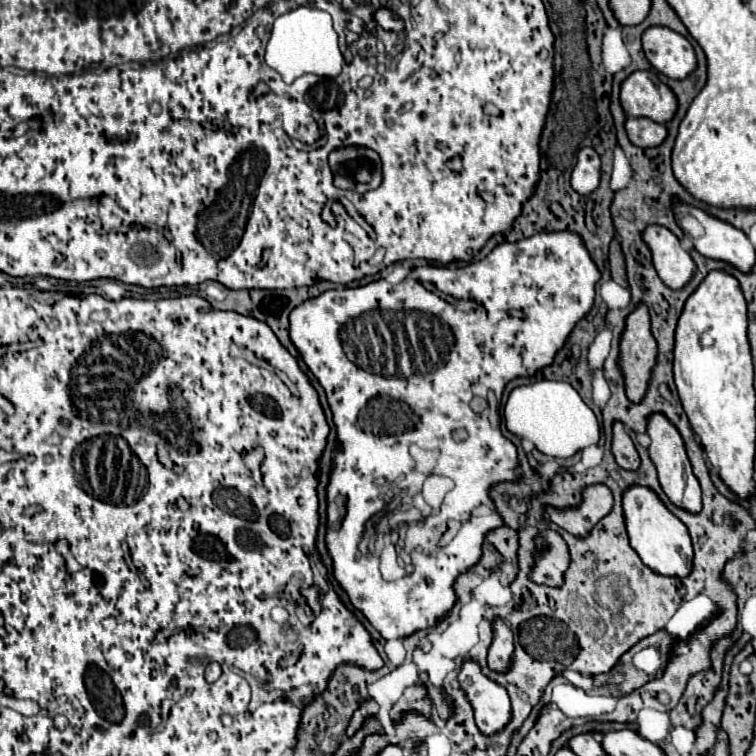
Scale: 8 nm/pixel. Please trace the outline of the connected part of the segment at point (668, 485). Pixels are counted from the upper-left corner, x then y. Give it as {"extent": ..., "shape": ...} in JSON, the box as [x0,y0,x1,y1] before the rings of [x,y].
{"extent":[646,412,702,512],"shape":[[[652,412],[648,416],[648,428],[646,428],[648,436],[650,436],[650,458],[658,470],[658,480],[662,484],[662,490],[666,492],[666,496],[676,504],[676,506],[682,506],[690,512],[698,512],[702,508],[702,502],[700,502],[700,484],[698,480],[694,478],[692,474],[692,466],[690,466],[690,460],[686,456],[686,450],[684,450],[684,442],[682,442],[682,436],[680,432],[676,430],[676,426],[662,414],[662,412]]]}

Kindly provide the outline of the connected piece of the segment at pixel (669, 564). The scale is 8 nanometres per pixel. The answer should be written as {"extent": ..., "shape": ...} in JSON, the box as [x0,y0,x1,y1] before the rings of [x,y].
{"extent":[622,484,692,576],"shape":[[[632,484],[622,494],[622,510],[630,546],[642,562],[664,576],[686,576],[692,570],[692,544],[686,526],[664,506],[660,496],[640,484]]]}

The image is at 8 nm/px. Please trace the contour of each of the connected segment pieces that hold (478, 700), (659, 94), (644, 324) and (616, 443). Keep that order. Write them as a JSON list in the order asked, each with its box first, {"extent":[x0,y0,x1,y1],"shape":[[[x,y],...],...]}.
[{"extent":[458,660,510,734],"shape":[[[464,660],[458,682],[474,708],[476,726],[484,734],[494,734],[510,722],[510,698],[506,690],[488,676],[484,676],[476,660]]]},{"extent":[620,70,676,124],"shape":[[[638,70],[620,86],[620,104],[628,116],[646,116],[666,124],[676,110],[674,94],[660,82],[656,70]]]},{"extent":[618,302,656,402],"shape":[[[640,302],[628,316],[620,336],[618,366],[624,376],[626,396],[640,402],[650,380],[650,370],[656,358],[656,342],[650,334],[650,316],[644,302]]]},{"extent":[612,422,640,470],"shape":[[[614,422],[614,440],[612,440],[612,454],[618,462],[618,466],[626,470],[636,470],[640,466],[638,452],[634,448],[634,442],[630,440],[628,432],[624,430],[622,422]]]}]

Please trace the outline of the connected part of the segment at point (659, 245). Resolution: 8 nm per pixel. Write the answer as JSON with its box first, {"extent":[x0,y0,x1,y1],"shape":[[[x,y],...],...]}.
{"extent":[642,224,694,290],"shape":[[[650,224],[642,232],[642,240],[648,244],[654,268],[666,286],[678,290],[690,282],[694,274],[694,262],[668,228]]]}

